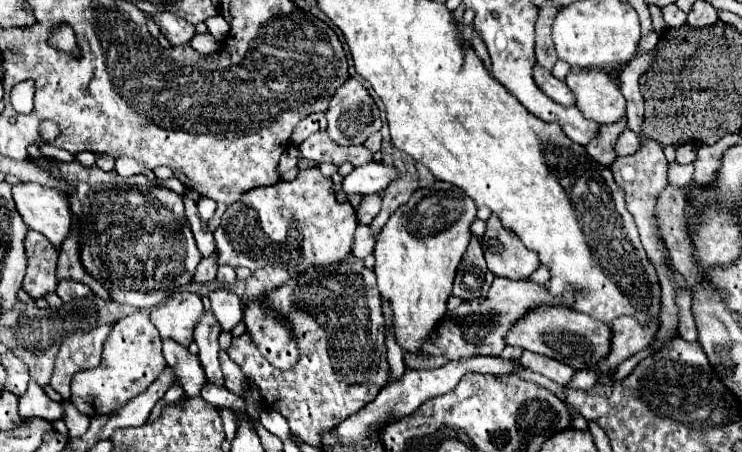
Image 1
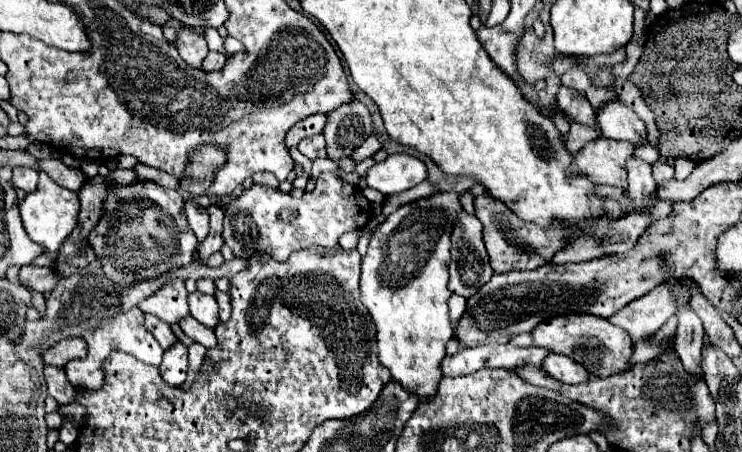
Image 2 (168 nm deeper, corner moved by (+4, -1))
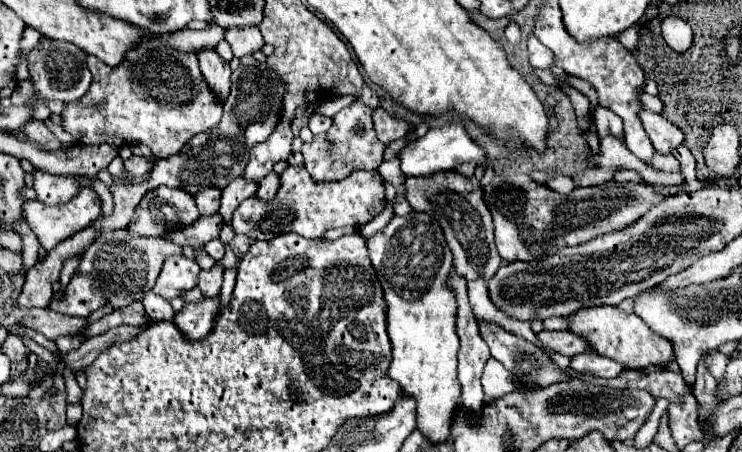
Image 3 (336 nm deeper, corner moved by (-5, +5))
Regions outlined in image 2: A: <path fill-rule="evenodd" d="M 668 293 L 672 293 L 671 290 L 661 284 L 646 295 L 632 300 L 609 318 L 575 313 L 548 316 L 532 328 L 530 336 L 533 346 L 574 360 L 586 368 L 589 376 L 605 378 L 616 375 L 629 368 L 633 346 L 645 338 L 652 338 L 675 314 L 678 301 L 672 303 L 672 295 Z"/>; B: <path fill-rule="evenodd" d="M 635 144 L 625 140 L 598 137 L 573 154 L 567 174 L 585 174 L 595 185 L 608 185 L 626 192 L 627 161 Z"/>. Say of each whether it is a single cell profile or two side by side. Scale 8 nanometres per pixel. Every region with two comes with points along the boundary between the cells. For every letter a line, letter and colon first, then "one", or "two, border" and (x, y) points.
A: two, border (606, 319), (620, 326), (628, 334), (633, 345)
B: one

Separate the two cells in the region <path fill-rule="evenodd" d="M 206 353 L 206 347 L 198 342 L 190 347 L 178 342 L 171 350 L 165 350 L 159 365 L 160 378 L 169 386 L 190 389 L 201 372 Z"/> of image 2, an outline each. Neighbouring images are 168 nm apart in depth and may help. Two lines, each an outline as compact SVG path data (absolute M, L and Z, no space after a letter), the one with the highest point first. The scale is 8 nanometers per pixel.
M178 342L178 345L165 350L161 363L159 365L160 378L172 387L179 387L187 381L187 369L189 367L188 348L184 343Z
M195 342L187 348L189 367L187 369L187 381L181 385L183 391L190 389L190 387L192 387L192 384L194 384L194 381L196 381L198 374L201 372L204 356L207 353L206 347L198 342Z

